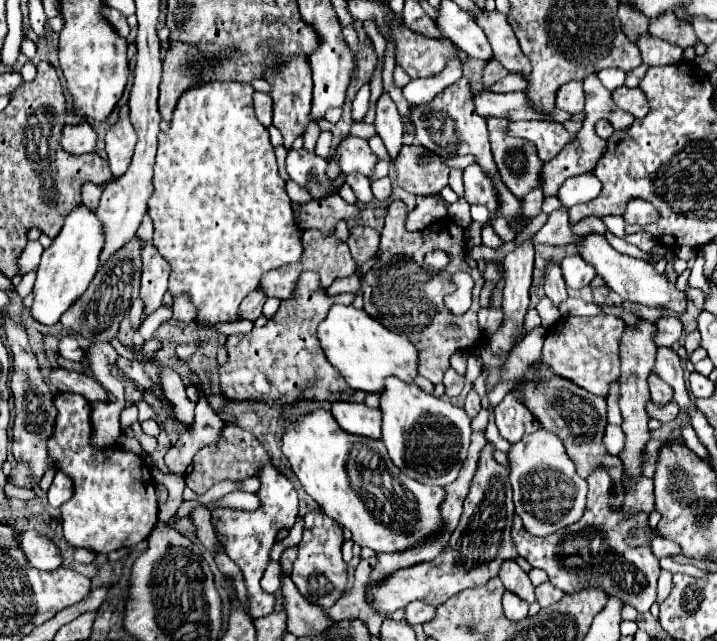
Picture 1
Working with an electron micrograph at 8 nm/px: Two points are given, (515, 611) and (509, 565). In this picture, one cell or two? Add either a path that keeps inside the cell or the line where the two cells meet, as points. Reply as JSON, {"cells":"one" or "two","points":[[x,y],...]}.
{"cells":"two","points":[[505,590],[512,591],[512,593],[516,593],[518,597],[521,597],[522,599],[524,599],[524,601],[527,601],[529,604]]}

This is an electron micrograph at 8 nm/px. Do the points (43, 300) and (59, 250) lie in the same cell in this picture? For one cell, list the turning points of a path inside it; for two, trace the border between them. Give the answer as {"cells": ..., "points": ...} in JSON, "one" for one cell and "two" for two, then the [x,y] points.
{"cells":"one","points":[[57,289]]}

